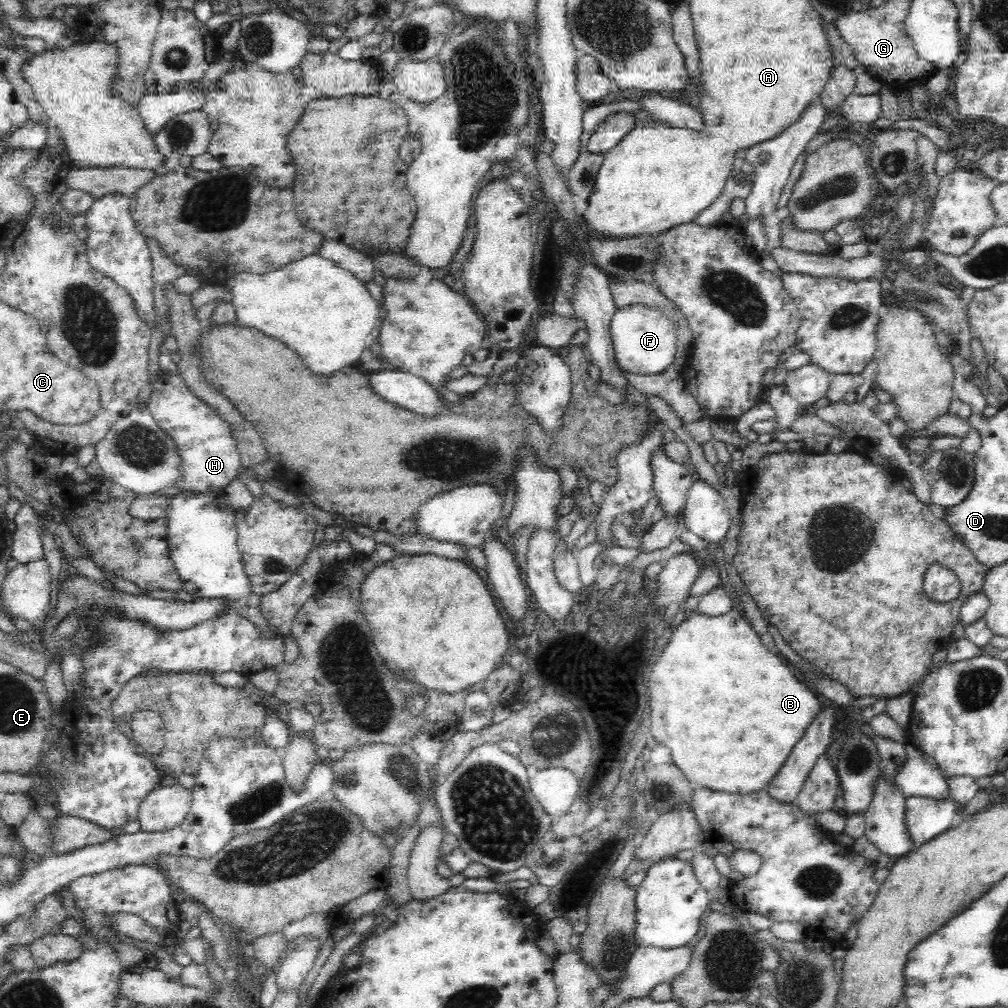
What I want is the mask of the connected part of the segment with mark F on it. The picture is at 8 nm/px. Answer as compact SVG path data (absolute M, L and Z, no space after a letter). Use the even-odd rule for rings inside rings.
M642 304L618 309L611 324L612 344L618 364L630 374L655 376L672 367L677 336L670 320L658 310Z

